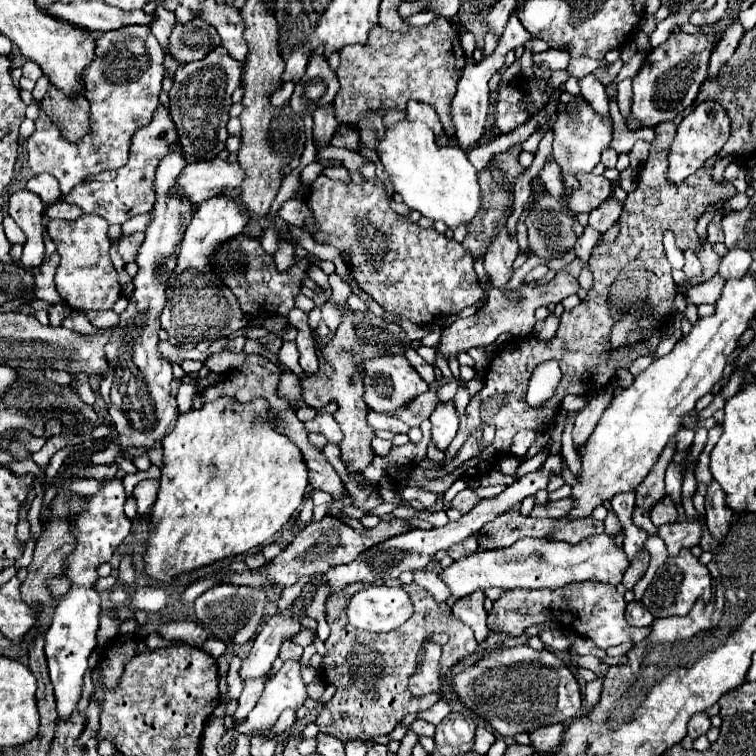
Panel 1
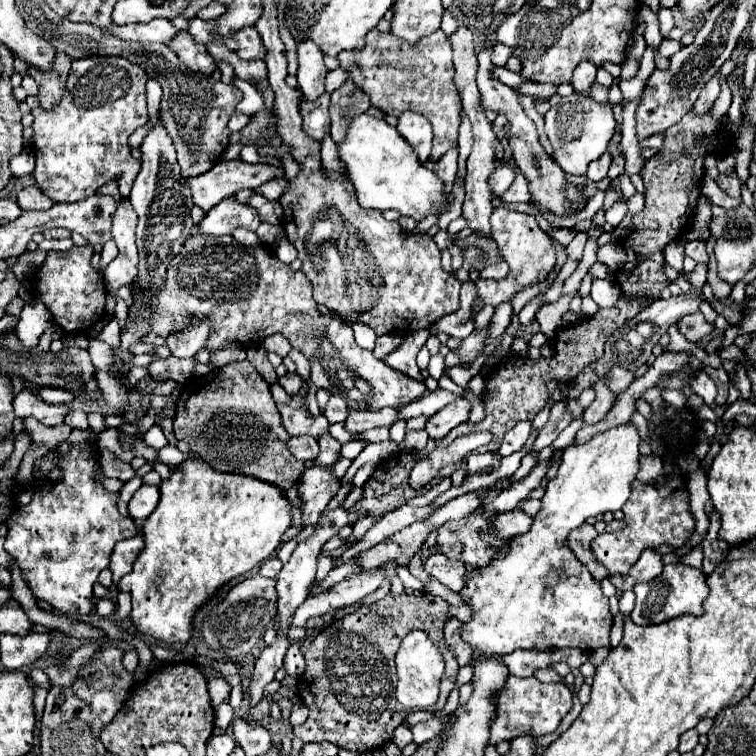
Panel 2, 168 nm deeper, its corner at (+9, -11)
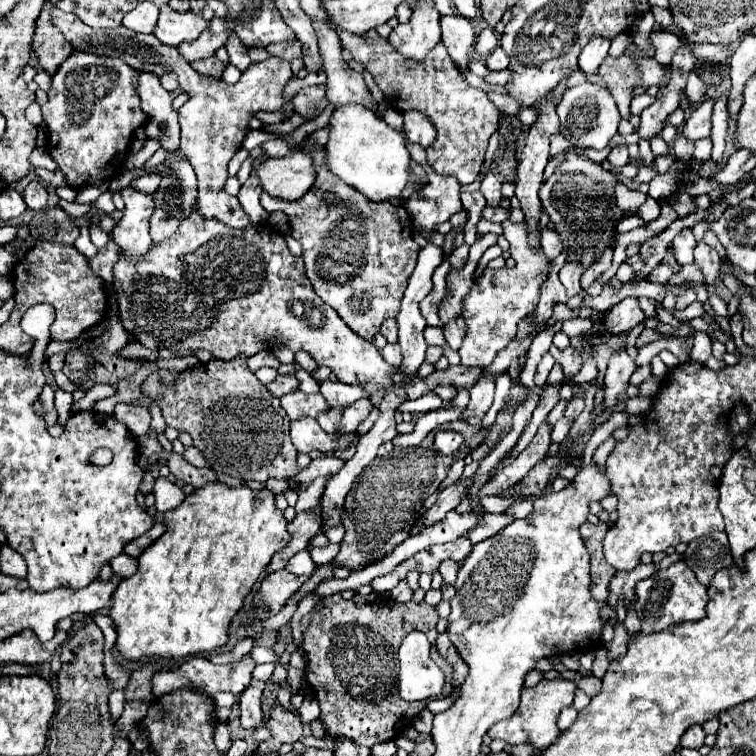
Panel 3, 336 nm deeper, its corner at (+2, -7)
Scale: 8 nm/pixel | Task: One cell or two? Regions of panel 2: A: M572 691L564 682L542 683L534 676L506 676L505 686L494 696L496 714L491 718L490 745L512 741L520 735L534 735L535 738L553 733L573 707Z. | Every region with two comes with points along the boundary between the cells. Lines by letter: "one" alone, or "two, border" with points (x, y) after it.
A: one

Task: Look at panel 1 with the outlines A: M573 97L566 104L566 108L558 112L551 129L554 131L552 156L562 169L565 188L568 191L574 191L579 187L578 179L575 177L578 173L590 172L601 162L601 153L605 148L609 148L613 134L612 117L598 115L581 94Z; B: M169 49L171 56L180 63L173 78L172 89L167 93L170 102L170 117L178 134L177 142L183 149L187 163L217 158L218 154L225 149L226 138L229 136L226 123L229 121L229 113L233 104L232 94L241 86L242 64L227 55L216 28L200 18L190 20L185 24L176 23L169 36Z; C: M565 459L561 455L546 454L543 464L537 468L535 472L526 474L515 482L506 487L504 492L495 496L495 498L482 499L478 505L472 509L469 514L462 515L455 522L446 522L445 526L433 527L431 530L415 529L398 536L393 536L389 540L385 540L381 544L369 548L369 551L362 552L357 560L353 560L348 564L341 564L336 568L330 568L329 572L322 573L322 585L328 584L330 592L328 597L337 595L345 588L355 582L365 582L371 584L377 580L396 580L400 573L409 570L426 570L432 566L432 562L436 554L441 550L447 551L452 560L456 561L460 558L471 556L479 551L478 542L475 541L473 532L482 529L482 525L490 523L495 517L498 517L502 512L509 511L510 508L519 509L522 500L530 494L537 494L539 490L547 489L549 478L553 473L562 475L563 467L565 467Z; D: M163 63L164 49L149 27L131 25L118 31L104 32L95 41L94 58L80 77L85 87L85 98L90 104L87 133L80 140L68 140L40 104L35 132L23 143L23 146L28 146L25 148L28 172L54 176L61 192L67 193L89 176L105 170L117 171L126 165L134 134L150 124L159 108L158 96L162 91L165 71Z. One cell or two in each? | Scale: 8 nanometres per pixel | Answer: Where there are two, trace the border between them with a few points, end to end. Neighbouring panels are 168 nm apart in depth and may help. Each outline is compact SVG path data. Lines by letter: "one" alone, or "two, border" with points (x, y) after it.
A: one
B: two, border (221, 45), (215, 47), (202, 59), (190, 60), (180, 64)
C: two, border (472, 535), (458, 543), (452, 544), (446, 550)
D: one

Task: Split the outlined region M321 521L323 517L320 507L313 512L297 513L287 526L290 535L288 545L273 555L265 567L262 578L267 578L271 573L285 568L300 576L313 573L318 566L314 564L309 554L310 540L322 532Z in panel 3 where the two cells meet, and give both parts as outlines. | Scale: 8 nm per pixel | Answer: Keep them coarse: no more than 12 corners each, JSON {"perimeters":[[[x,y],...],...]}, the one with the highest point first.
{"perimeters":[[[320,507],[297,513],[288,545],[273,555],[262,578],[285,569],[322,532]],[[309,549],[288,560],[286,569],[297,575],[309,575],[318,566]]]}

